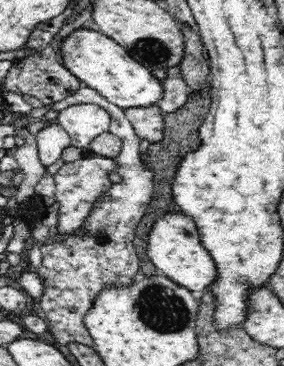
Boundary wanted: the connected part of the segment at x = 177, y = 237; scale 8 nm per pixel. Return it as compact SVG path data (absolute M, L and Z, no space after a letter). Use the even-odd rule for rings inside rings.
M177 209L174 213L164 213L154 222L154 229L149 233L148 256L158 273L162 273L172 282L188 288L195 294L208 288L208 285L218 277L218 268L214 258L201 243L200 232L196 222Z

